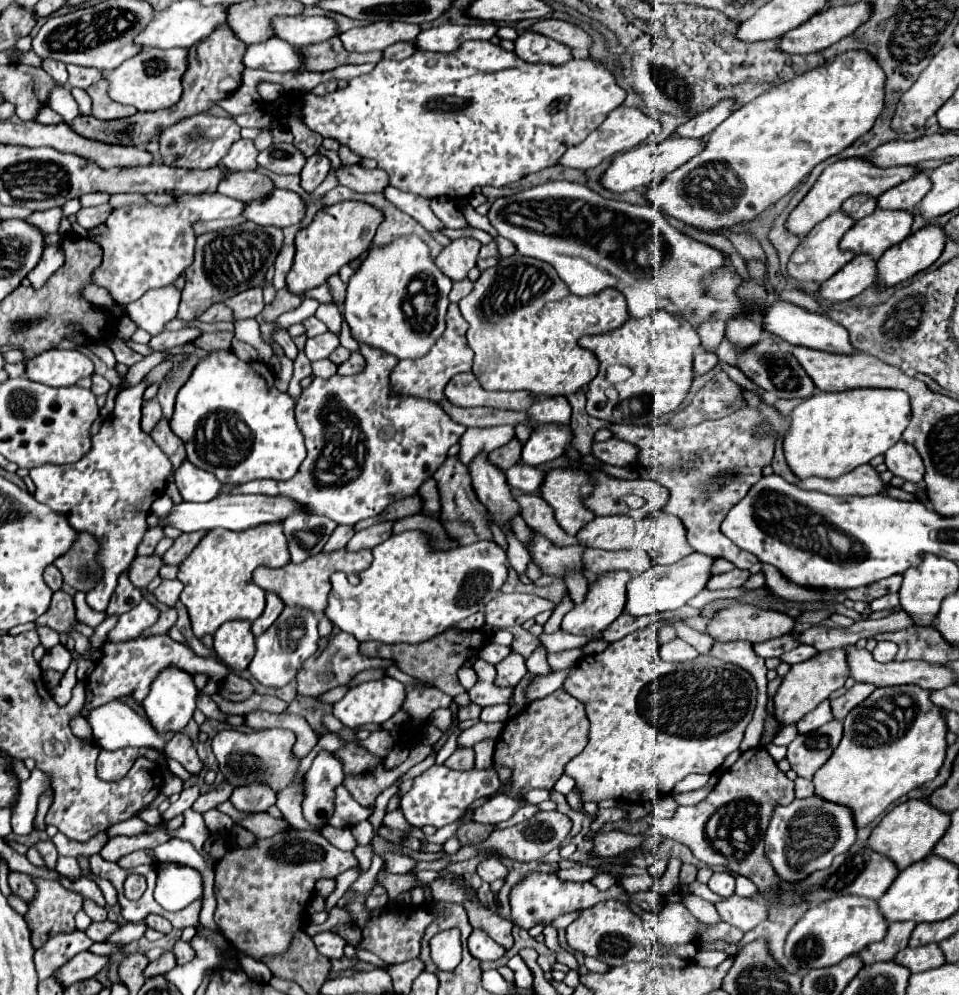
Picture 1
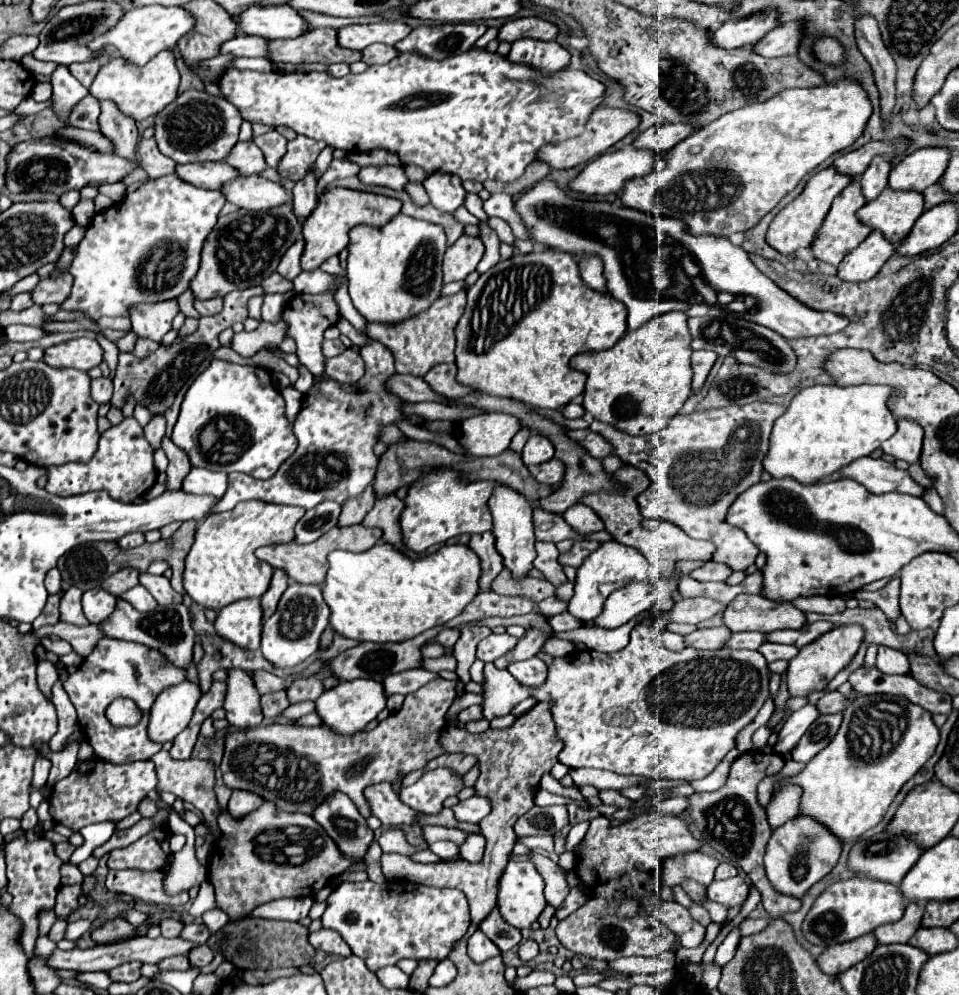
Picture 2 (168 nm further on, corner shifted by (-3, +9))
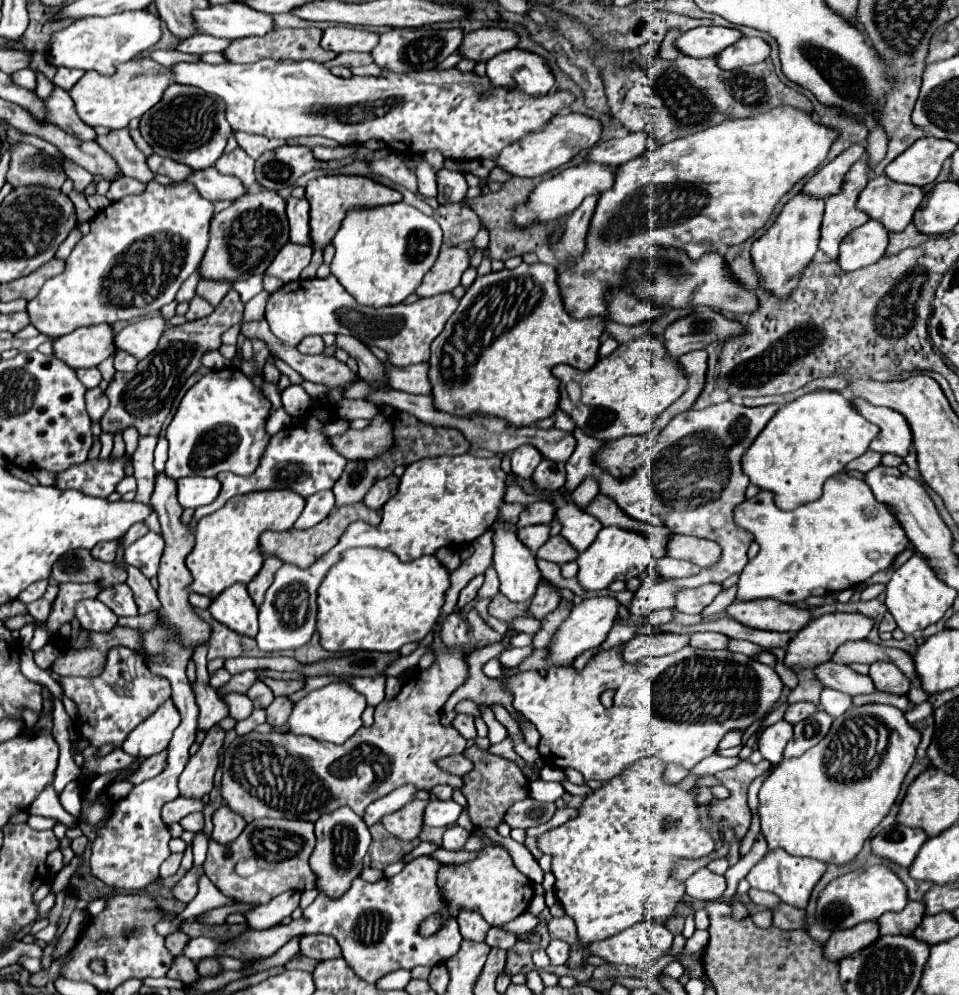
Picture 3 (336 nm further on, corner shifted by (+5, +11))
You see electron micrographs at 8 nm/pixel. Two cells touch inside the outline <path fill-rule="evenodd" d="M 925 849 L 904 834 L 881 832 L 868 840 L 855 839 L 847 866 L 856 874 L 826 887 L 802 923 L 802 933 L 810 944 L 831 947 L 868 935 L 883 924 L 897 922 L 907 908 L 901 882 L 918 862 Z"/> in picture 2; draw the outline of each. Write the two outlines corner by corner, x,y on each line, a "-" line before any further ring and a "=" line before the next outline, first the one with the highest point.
881,832
868,840
855,839
849,852
847,866
856,874
869,879
883,880
884,883
901,885
902,879
918,862
925,849
904,834
=
856,875
834,882
816,897
802,923
802,933
810,944
831,947
833,944
847,943
859,936
868,935
883,924
897,922
906,908
907,902
901,885

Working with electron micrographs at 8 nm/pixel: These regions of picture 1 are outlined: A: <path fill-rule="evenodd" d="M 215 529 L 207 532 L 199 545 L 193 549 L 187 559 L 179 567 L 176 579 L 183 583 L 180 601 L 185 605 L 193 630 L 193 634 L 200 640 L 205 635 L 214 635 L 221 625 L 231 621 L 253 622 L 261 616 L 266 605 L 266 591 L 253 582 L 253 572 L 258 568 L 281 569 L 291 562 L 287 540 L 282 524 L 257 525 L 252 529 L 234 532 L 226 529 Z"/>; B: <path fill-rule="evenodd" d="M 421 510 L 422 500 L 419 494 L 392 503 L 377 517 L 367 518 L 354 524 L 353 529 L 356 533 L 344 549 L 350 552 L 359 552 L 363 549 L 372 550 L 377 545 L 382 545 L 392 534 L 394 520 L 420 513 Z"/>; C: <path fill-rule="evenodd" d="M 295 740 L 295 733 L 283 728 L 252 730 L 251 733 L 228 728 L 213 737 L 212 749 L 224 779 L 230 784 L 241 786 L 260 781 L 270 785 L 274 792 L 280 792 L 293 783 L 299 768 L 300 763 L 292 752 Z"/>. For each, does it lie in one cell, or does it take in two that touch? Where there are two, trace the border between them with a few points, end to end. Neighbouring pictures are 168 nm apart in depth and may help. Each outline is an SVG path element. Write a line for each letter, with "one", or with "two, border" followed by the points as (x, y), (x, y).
A: one
B: two, border (392, 522), (374, 523), (356, 532)
C: one

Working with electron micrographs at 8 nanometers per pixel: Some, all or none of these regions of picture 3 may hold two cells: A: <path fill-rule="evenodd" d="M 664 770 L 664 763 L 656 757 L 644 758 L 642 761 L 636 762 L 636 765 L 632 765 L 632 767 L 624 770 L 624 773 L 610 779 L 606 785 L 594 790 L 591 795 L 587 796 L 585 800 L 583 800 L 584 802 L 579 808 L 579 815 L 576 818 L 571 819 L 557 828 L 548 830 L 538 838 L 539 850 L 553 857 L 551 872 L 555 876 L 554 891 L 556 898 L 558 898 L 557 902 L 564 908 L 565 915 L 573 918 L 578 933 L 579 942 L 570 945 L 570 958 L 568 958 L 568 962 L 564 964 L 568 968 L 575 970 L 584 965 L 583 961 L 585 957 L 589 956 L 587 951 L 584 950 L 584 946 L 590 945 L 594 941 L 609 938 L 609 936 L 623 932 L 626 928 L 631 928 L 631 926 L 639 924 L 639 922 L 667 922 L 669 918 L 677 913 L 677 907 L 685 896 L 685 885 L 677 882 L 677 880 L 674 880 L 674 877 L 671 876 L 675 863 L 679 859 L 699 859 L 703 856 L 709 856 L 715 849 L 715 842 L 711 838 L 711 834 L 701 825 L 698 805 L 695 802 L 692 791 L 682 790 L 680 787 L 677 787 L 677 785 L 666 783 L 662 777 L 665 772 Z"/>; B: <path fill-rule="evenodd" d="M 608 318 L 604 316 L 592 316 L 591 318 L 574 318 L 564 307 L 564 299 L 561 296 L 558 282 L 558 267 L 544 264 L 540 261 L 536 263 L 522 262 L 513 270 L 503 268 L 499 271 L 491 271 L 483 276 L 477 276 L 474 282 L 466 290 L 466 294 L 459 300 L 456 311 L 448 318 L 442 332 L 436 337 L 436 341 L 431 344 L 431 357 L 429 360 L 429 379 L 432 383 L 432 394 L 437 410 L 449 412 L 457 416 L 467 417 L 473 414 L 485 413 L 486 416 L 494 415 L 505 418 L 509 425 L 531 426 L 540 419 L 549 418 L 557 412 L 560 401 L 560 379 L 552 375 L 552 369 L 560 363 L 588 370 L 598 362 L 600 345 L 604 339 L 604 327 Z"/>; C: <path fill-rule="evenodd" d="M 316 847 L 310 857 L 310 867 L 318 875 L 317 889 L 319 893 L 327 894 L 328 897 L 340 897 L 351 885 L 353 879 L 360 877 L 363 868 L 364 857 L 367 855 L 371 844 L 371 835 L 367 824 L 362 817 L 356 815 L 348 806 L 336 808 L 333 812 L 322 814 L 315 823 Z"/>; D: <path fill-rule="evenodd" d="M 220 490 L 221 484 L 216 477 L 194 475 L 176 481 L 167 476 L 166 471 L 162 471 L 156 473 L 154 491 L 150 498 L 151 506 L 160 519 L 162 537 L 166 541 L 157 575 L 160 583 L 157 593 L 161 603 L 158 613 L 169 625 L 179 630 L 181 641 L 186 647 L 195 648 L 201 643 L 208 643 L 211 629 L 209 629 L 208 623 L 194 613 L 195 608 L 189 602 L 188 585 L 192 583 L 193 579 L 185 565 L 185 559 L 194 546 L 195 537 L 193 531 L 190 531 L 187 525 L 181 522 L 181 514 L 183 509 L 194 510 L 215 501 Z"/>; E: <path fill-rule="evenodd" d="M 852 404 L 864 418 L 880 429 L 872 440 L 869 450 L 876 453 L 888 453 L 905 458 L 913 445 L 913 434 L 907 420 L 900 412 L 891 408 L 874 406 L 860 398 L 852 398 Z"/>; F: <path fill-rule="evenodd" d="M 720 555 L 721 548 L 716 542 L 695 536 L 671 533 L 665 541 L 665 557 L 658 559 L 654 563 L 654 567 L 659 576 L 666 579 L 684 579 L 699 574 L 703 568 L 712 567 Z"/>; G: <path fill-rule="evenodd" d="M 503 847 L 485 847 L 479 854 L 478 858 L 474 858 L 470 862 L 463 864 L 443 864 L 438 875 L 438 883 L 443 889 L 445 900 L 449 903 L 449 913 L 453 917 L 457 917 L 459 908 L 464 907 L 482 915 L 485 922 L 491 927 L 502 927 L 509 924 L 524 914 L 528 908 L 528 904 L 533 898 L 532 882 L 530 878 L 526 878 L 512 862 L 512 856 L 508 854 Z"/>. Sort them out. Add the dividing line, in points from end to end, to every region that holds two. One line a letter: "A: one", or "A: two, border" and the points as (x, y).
A: one
B: one
C: one
D: two, border (177, 481), (177, 501), (183, 508)
E: one
F: two, border (665, 557), (669, 556), (675, 559), (691, 561), (701, 568)
G: one

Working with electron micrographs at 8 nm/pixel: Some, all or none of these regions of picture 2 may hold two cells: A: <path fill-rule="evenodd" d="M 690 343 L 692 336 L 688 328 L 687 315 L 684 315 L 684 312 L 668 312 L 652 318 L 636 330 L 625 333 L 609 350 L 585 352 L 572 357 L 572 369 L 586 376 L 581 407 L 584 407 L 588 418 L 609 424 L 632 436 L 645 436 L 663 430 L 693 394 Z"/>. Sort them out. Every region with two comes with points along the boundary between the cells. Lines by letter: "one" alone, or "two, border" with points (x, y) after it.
A: one

